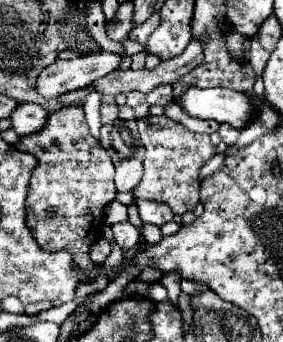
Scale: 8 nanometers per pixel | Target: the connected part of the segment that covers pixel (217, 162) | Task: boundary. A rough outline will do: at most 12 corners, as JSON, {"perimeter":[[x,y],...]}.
{"perimeter":[[224,155],[214,157],[200,169],[200,183],[224,165]]}

